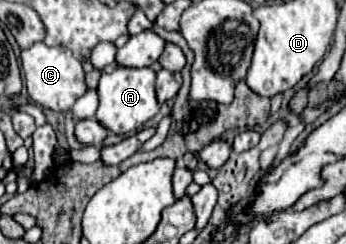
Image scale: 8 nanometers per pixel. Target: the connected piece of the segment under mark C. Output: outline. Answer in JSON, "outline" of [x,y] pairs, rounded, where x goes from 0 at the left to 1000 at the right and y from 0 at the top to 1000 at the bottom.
{"outline":[[[101,172],[90,197],[61,205],[61,270],[72,295],[84,402],[124,443],[194,459],[205,451],[205,426],[217,426],[251,377],[240,270],[188,189],[130,189],[124,172]]]}

